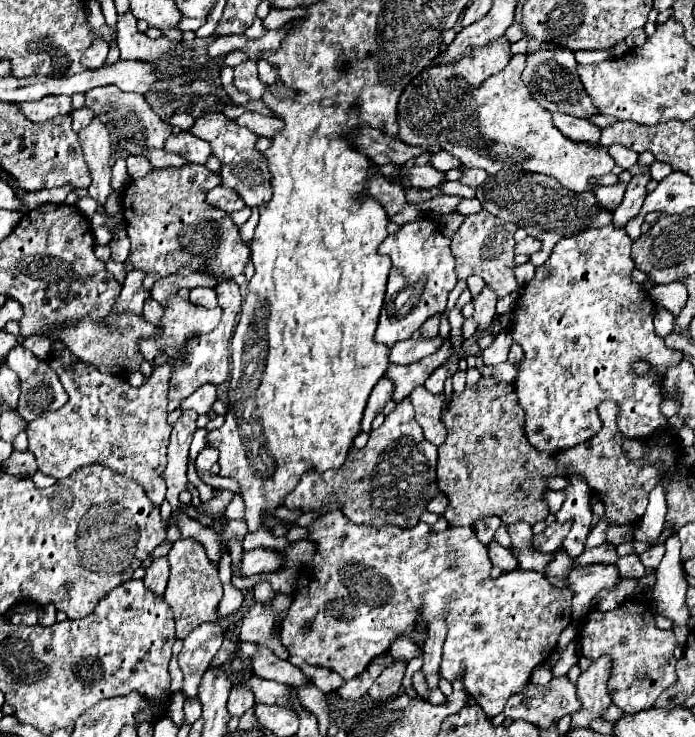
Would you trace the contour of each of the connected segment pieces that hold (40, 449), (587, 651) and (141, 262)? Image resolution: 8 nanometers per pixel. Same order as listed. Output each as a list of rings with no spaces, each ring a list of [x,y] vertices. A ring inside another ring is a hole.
[[[53,358],[51,368],[69,394],[69,402],[61,410],[39,416],[27,426],[29,452],[37,458],[39,470],[59,480],[85,464],[101,462],[121,476],[139,482],[147,496],[161,506],[165,500],[163,470],[167,466],[167,446],[173,430],[167,422],[171,366],[157,366],[139,388],[129,386],[125,378],[103,374],[95,366],[79,360],[65,366],[59,358]]]
[[[625,602],[611,612],[589,612],[583,628],[579,630],[579,642],[583,646],[583,656],[597,660],[603,654],[609,654],[613,660],[613,672],[609,678],[609,692],[613,704],[623,712],[635,714],[641,710],[653,708],[655,700],[677,682],[675,674],[675,634],[673,630],[659,630],[655,626],[655,616],[651,608]]]
[[[189,164],[183,168],[153,168],[147,178],[133,180],[123,192],[123,214],[131,240],[131,254],[127,258],[139,270],[147,272],[143,282],[151,288],[155,280],[175,274],[181,266],[191,264],[193,270],[209,270],[229,280],[243,272],[251,250],[241,242],[239,228],[223,210],[207,206],[205,194],[221,184],[221,176],[205,166]],[[205,258],[213,258],[205,262]]]

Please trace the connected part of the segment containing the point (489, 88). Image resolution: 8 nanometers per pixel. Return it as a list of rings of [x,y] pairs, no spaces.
[[[515,54],[509,66],[503,72],[487,78],[483,86],[477,86],[473,90],[453,92],[451,100],[455,100],[457,104],[443,104],[443,64],[427,68],[401,94],[399,140],[403,140],[409,146],[423,146],[423,148],[441,146],[449,154],[457,156],[467,168],[483,168],[487,174],[497,174],[499,170],[541,172],[541,174],[551,174],[561,182],[561,186],[573,192],[595,190],[597,186],[593,186],[589,180],[611,172],[615,166],[613,158],[607,154],[607,148],[573,142],[565,138],[555,126],[551,126],[551,112],[543,110],[543,106],[539,106],[535,98],[531,98],[531,92],[521,80],[523,66],[525,66],[525,54]]]

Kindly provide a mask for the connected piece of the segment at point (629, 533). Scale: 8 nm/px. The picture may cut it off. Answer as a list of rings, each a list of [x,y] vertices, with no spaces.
[[[611,526],[607,530],[607,536],[609,536],[609,542],[613,542],[613,544],[627,542],[633,538],[633,526]]]

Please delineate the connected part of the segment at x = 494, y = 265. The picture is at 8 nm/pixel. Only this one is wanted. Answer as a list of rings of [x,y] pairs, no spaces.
[[[481,210],[477,214],[471,214],[463,220],[461,228],[451,238],[451,250],[457,260],[457,278],[469,278],[471,274],[477,274],[485,280],[489,288],[495,290],[497,298],[503,298],[519,288],[513,268],[515,268],[515,230],[517,226],[513,222],[503,222],[501,218],[495,218],[491,212]]]

